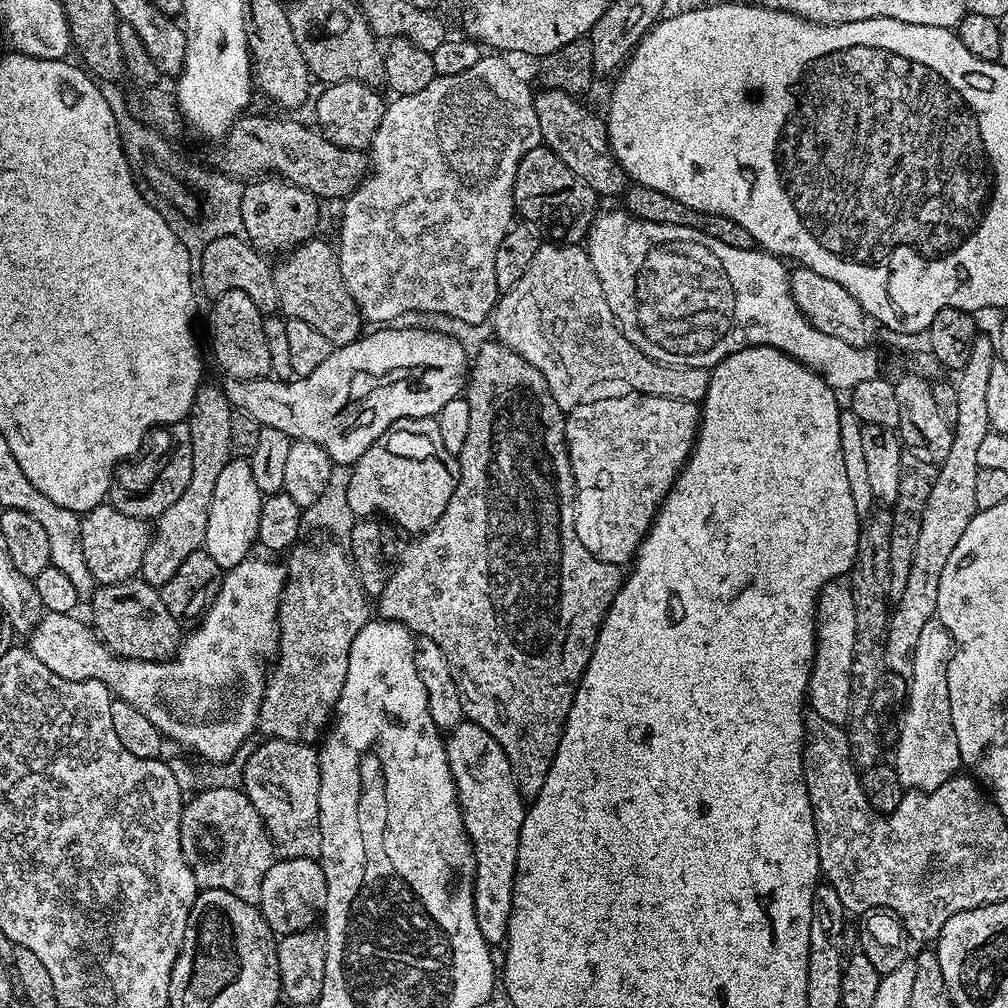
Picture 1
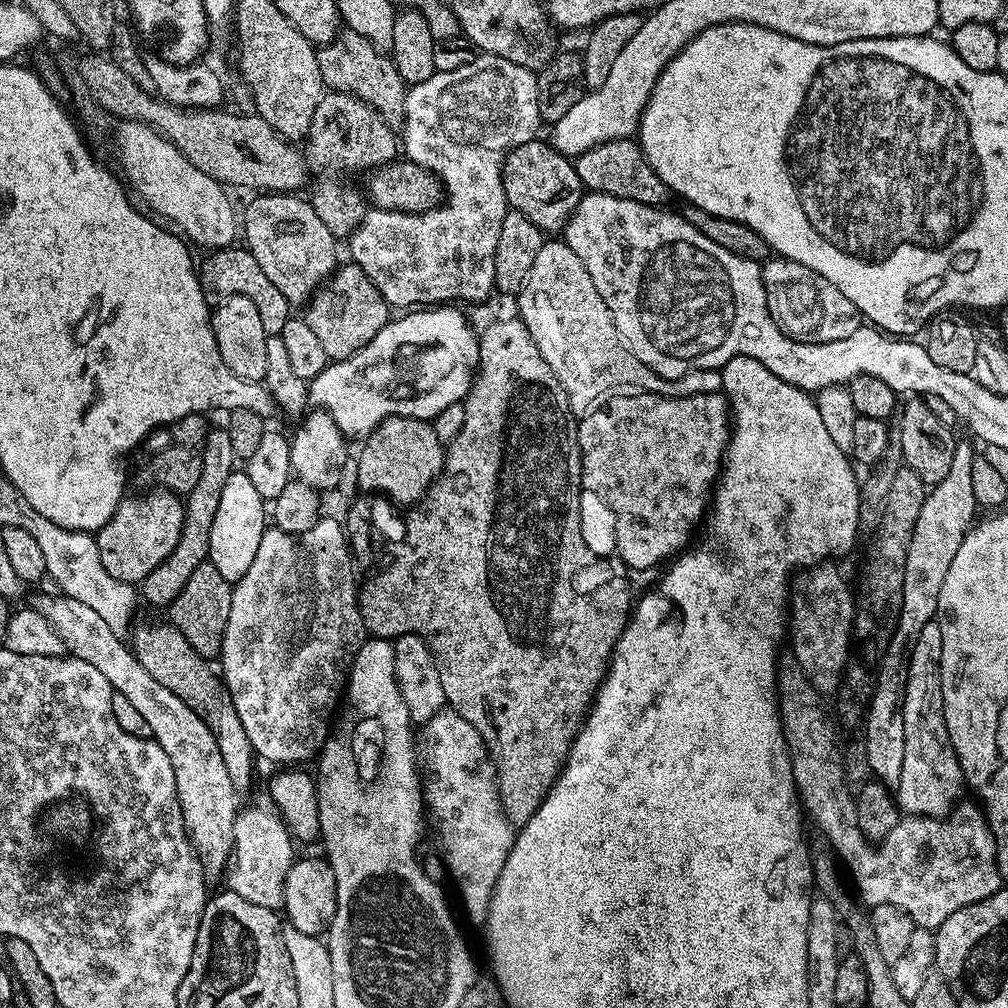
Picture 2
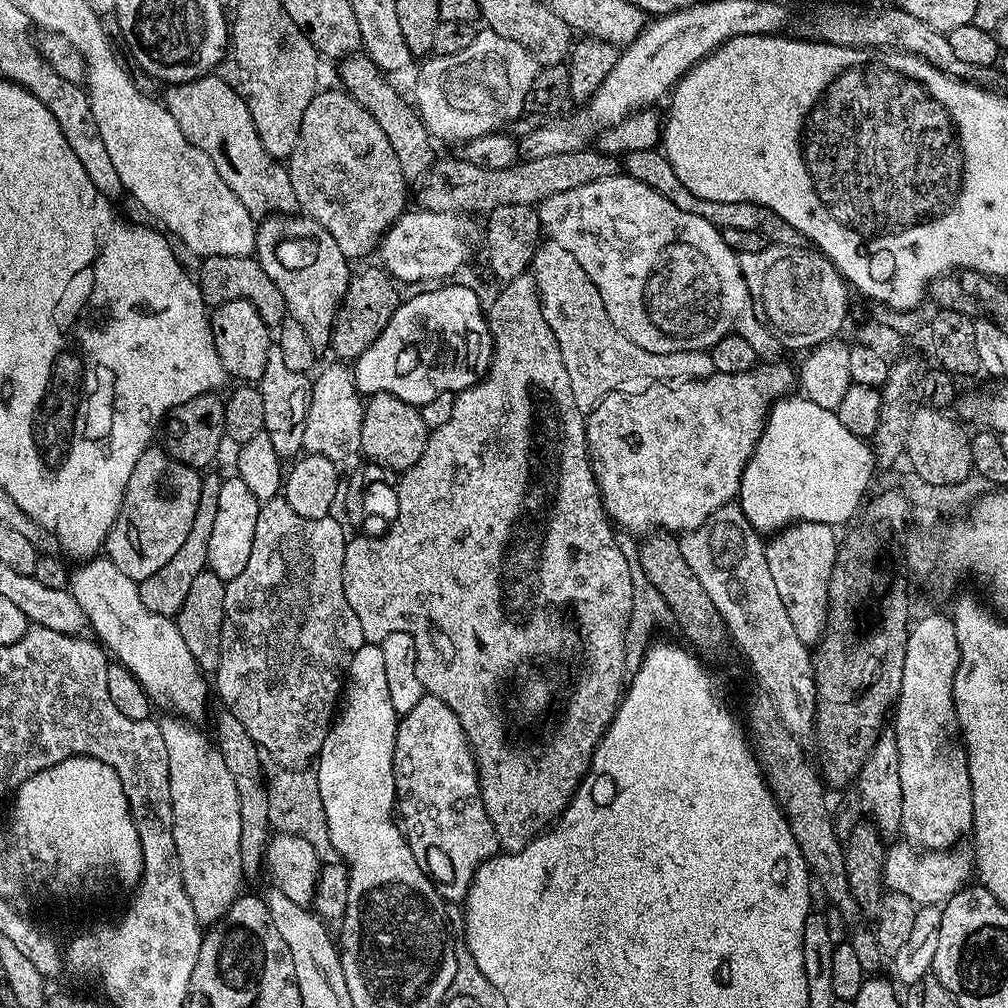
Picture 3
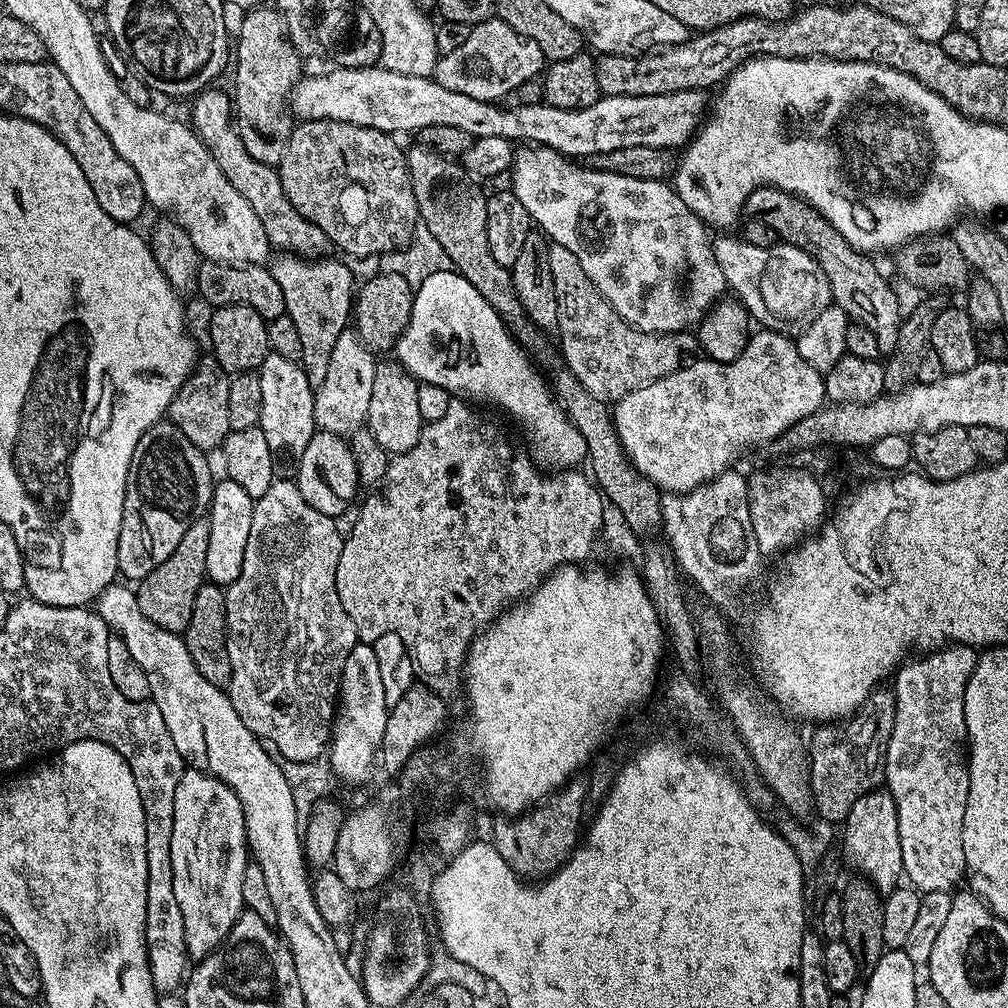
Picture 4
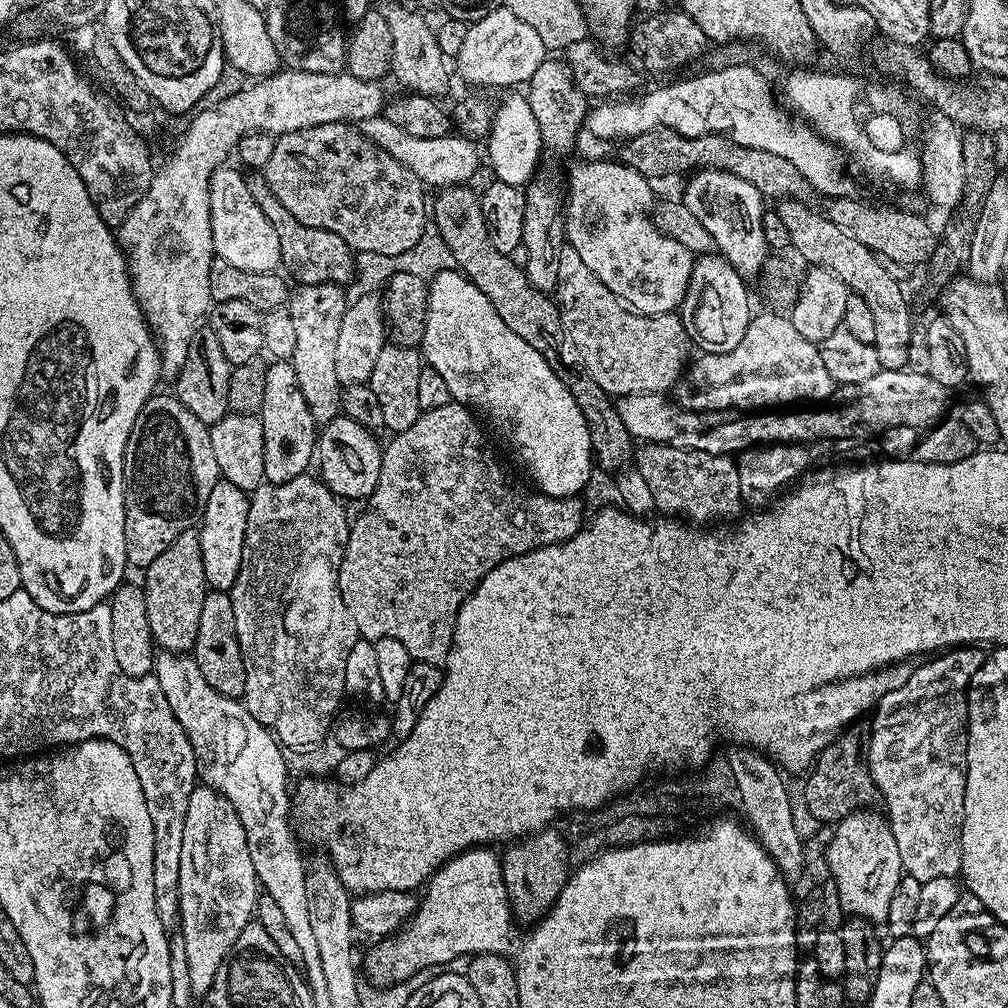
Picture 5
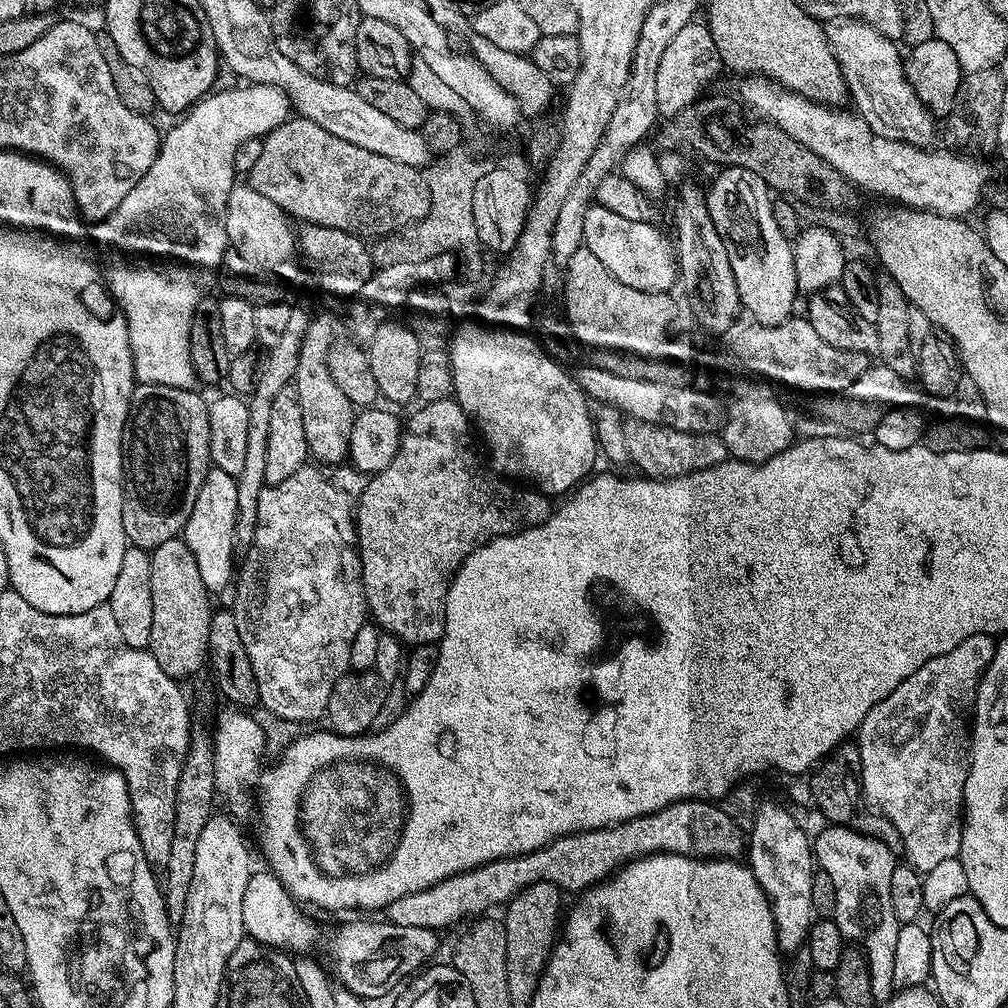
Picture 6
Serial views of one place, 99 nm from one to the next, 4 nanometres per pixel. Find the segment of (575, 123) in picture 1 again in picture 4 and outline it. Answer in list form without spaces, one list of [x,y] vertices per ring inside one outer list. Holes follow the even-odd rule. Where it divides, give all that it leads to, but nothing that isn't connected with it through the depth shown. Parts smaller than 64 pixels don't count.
[[[757,186],[746,198],[743,215],[750,220],[766,222],[766,226],[773,227],[777,241],[793,244],[813,256],[830,282],[833,297],[853,321],[865,324],[874,334],[880,353],[889,354],[894,350],[902,319],[900,300],[896,297],[895,290],[884,281],[883,274],[868,261],[871,259],[865,253],[853,250],[846,238],[842,238],[842,234],[838,234],[838,230],[834,230],[834,226],[826,222],[821,212],[815,212],[805,200],[791,196],[780,188]]]

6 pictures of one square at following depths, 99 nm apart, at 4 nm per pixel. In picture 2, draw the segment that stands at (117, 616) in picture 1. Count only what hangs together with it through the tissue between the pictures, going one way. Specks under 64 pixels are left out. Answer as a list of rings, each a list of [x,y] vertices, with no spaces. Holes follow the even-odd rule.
[[[137,623],[130,632],[132,653],[136,655],[138,662],[142,662],[150,678],[158,678],[158,682],[162,682],[166,690],[178,694],[178,698],[182,698],[182,702],[186,702],[186,706],[190,706],[190,710],[194,710],[194,714],[198,714],[202,722],[206,722],[210,734],[214,734],[214,742],[218,742],[226,774],[230,774],[230,786],[234,786],[237,794],[244,794],[252,784],[252,771],[258,765],[258,757],[250,746],[250,738],[246,738],[246,730],[242,726],[242,718],[238,718],[238,710],[234,710],[232,696],[214,668],[212,673],[212,668],[208,665],[211,663],[200,656],[194,646],[186,642],[186,638],[182,638],[182,634],[172,623],[163,623]]]

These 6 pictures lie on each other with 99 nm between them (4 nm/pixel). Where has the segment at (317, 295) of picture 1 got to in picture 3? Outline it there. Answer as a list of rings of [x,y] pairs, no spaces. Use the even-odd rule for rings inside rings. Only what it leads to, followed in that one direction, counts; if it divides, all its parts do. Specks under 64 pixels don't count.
[[[368,268],[365,272],[357,271],[353,275],[344,301],[340,303],[336,320],[332,323],[330,348],[340,355],[337,357],[341,361],[355,362],[376,341],[378,334],[386,330],[386,322],[390,322],[394,310],[402,303],[402,296],[396,293],[397,281],[389,276],[387,271],[376,268]]]

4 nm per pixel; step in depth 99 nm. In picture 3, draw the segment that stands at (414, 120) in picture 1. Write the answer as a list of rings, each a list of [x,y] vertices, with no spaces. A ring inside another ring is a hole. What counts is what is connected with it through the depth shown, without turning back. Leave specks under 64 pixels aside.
[[[487,30],[477,31],[474,42],[466,46],[466,50],[458,50],[458,54],[445,56],[433,55],[425,59],[416,76],[415,107],[420,113],[428,132],[437,141],[456,140],[463,142],[485,136],[488,132],[499,132],[505,126],[521,119],[525,115],[524,103],[529,103],[530,93],[541,64],[518,42],[510,42],[510,38],[502,38],[502,34],[494,34]],[[405,211],[384,233],[378,245],[379,263],[389,276],[400,282],[405,280],[408,284],[416,284],[419,280],[444,282],[455,277],[452,275],[467,262],[468,255],[472,252],[468,245],[468,224],[464,221],[467,219],[450,212],[412,211]]]

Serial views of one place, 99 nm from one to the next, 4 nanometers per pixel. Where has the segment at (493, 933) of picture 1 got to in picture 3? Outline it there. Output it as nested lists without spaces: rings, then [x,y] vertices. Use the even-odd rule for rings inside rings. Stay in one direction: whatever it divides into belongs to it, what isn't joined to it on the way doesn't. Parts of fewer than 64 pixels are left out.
[[[426,694],[410,714],[399,717],[394,774],[395,811],[404,841],[426,869],[441,900],[459,905],[468,894],[478,866],[497,855],[500,843],[486,814],[486,806],[482,806],[472,744],[458,722],[458,714],[454,714],[442,698]]]

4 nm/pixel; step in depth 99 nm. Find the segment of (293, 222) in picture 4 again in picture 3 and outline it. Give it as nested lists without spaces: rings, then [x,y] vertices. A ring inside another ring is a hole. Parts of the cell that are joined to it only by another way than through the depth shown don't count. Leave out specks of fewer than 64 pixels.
[[[216,75],[199,76],[185,84],[165,87],[162,95],[164,108],[170,118],[178,122],[178,130],[182,130],[191,144],[214,162],[218,178],[234,190],[234,198],[246,206],[253,218],[295,213],[298,205],[287,167],[273,159],[266,146],[262,146],[247,99]]]

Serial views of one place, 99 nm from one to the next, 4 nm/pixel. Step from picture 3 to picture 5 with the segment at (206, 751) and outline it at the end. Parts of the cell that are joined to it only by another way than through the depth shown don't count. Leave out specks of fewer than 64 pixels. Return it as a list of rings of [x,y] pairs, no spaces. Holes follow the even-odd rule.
[[[198,786],[190,794],[190,806],[186,806],[186,826],[182,829],[182,864],[180,866],[180,916],[178,919],[178,930],[182,937],[186,940],[186,967],[190,970],[190,981],[192,995],[196,998],[203,998],[210,990],[210,986],[214,982],[214,974],[218,974],[218,970],[224,961],[228,959],[228,955],[232,952],[234,942],[238,942],[238,934],[242,934],[242,930],[246,930],[246,926],[253,923],[254,913],[256,911],[256,898],[258,895],[258,881],[256,871],[254,870],[254,862],[250,862],[250,846],[246,846],[246,830],[242,826],[242,822],[238,818],[238,814],[234,814],[234,806],[230,806],[230,802],[222,794],[218,794],[212,788]]]

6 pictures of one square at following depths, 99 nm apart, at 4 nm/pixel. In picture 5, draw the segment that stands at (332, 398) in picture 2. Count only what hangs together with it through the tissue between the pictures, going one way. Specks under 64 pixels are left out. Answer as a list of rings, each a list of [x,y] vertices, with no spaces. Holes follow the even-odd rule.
[[[459,271],[438,272],[431,277],[428,289],[428,321],[424,331],[422,360],[427,367],[438,370],[438,374],[442,374],[442,379],[450,389],[455,403],[464,405],[465,408],[481,417],[484,415],[492,423],[493,430],[516,451],[517,458],[524,463],[529,478],[536,483],[533,485],[539,491],[545,492],[548,496],[563,496],[565,498],[576,498],[581,495],[579,492],[592,480],[594,457],[590,442],[590,430],[586,426],[586,418],[582,418],[582,410],[578,410],[578,402],[574,402],[574,394],[570,394],[570,390],[566,390],[566,385],[562,383],[562,378],[558,378],[558,374],[554,374],[554,370],[550,370],[550,362],[546,362],[546,358],[542,358],[542,354],[538,354],[538,350],[534,350],[534,346],[530,346],[530,342],[518,338],[518,334],[514,334],[514,330],[510,330],[510,326],[506,326],[506,322],[502,322],[502,318],[498,318],[498,310],[494,310],[494,306],[490,306],[490,298],[486,298],[486,294],[482,294],[482,290],[478,290],[478,286],[471,284],[467,276]]]

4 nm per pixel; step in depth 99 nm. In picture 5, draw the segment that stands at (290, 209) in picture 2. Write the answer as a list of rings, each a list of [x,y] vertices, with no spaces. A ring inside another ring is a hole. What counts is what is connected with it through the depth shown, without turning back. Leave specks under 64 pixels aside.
[[[301,284],[289,295],[286,305],[298,337],[290,363],[298,377],[302,398],[306,398],[306,406],[310,406],[310,414],[320,426],[329,424],[342,412],[342,385],[334,366],[334,353],[338,347],[342,314],[348,309],[344,293],[345,289],[338,284]]]

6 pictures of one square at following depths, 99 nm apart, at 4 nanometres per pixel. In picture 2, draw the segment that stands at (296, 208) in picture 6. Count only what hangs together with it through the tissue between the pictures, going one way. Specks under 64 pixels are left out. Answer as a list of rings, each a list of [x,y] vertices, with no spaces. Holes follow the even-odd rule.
[[[328,90],[318,102],[314,118],[310,118],[307,144],[308,171],[314,177],[310,184],[310,203],[318,218],[326,222],[326,230],[330,230],[333,236],[351,237],[352,231],[364,221],[366,196],[344,175],[347,172],[360,172],[363,168],[379,168],[381,164],[397,159],[397,133],[366,102],[343,90]]]

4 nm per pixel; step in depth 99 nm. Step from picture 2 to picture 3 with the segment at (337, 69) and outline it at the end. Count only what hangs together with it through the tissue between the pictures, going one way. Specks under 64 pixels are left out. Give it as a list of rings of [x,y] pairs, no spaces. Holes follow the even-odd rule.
[[[357,54],[348,57],[347,60],[339,61],[340,80],[349,96],[363,107],[382,126],[382,134],[394,146],[394,154],[398,154],[398,166],[402,166],[402,174],[409,182],[419,181],[425,176],[432,165],[438,159],[438,153],[432,149],[434,138],[428,132],[420,113],[411,103],[404,101],[404,96],[391,84],[389,77],[381,72],[380,67],[375,64],[366,54]]]

